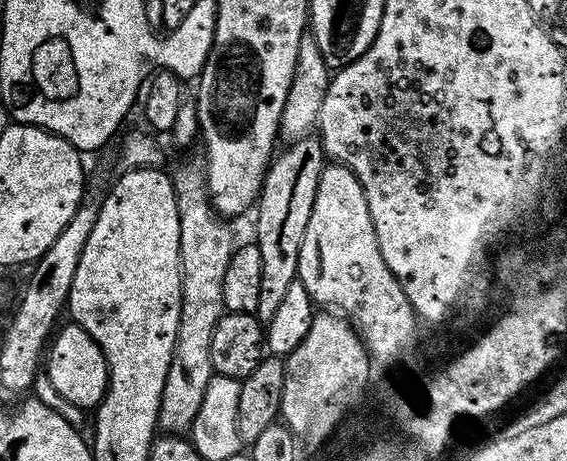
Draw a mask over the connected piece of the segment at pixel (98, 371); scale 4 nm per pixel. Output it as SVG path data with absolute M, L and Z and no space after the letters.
M73 323L64 325L53 334L49 342L48 352L44 357L44 377L50 380L51 387L68 404L75 405L78 409L93 410L106 396L106 384L110 382L106 360L88 331Z

